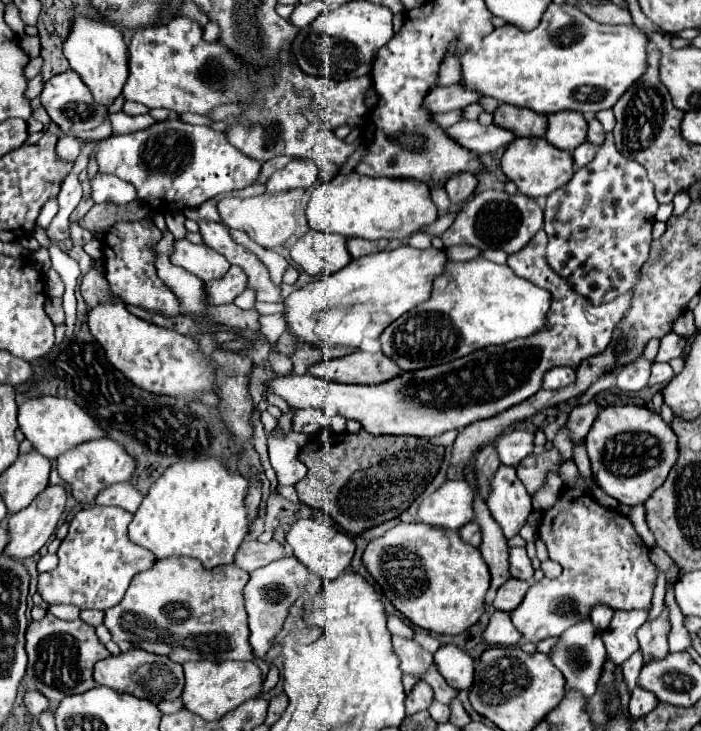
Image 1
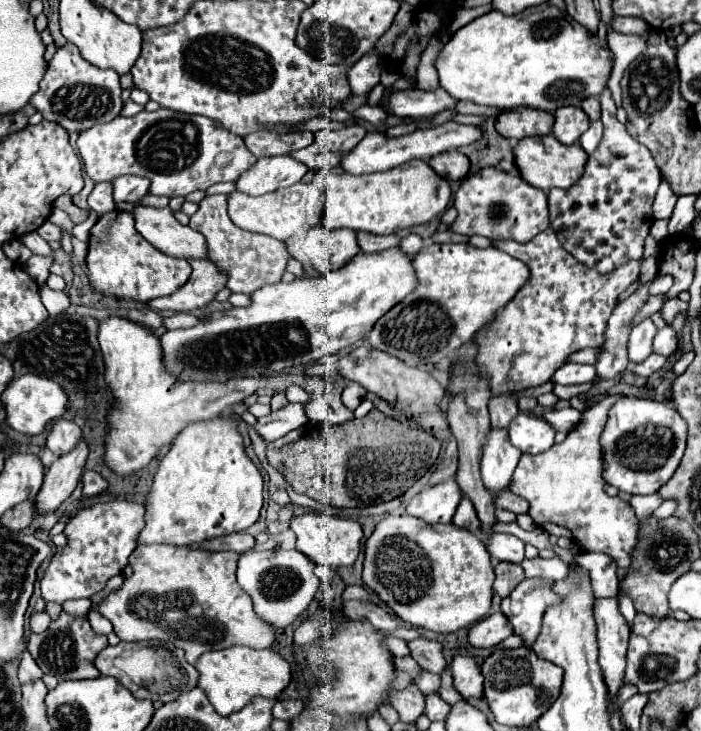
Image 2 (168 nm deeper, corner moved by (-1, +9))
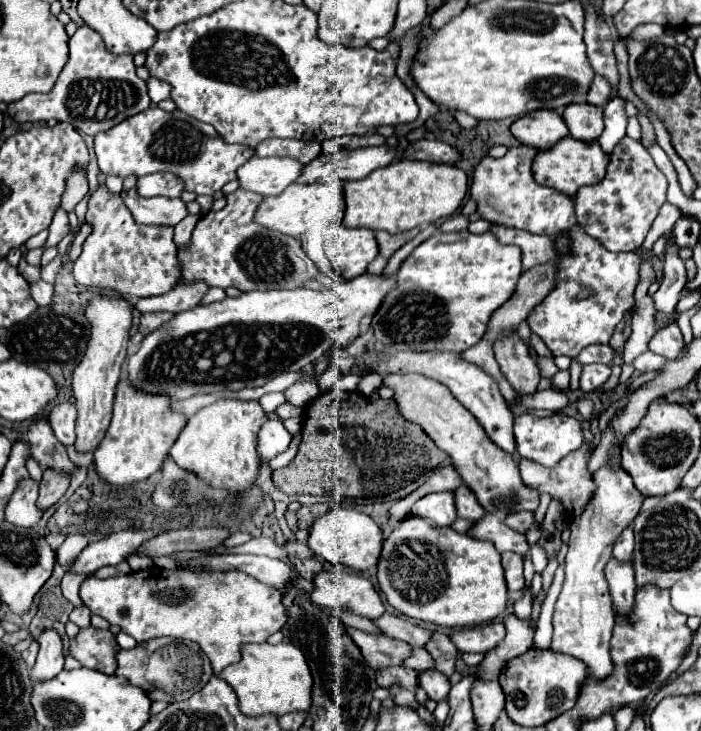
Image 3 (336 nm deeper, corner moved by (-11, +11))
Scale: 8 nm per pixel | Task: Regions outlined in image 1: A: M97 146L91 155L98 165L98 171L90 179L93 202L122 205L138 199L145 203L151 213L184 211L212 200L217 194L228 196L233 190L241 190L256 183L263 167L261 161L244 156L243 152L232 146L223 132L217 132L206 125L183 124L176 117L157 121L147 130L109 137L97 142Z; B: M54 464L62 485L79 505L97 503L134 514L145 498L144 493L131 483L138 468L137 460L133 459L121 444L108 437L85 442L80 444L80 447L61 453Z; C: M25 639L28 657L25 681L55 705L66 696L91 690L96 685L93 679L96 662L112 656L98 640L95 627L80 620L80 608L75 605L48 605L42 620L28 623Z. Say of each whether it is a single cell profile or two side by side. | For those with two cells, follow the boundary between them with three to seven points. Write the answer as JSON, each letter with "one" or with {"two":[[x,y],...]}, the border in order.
{"A":{"two":[[98,171],[117,175],[127,181],[136,191],[136,198]]},"B":{"two":[[130,482],[112,483],[105,487],[96,496],[96,502]]},"C":{"two":[[47,612],[49,611],[61,619],[79,619]]}}

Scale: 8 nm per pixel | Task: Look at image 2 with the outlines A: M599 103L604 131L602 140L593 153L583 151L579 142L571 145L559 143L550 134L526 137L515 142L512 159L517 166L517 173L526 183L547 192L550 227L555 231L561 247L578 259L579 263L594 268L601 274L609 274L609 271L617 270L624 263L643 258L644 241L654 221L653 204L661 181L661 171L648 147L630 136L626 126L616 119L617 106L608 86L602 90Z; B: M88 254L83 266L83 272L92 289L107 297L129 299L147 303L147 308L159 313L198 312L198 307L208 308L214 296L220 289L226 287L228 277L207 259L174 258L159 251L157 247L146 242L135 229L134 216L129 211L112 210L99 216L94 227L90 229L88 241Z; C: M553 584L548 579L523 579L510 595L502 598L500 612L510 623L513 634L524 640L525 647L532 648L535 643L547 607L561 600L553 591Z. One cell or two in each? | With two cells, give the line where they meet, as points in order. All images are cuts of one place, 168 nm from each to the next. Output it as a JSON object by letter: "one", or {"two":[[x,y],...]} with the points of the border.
{"A":{"two":[[589,154],[582,175],[578,180],[569,187],[554,187],[547,192]]},"B":{"two":[[185,259],[191,268],[187,280],[170,294],[154,297],[146,302]]},"C":"one"}

